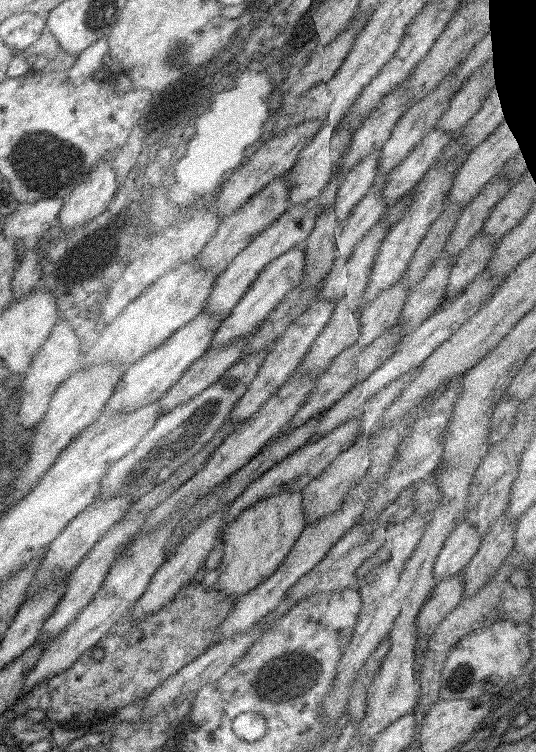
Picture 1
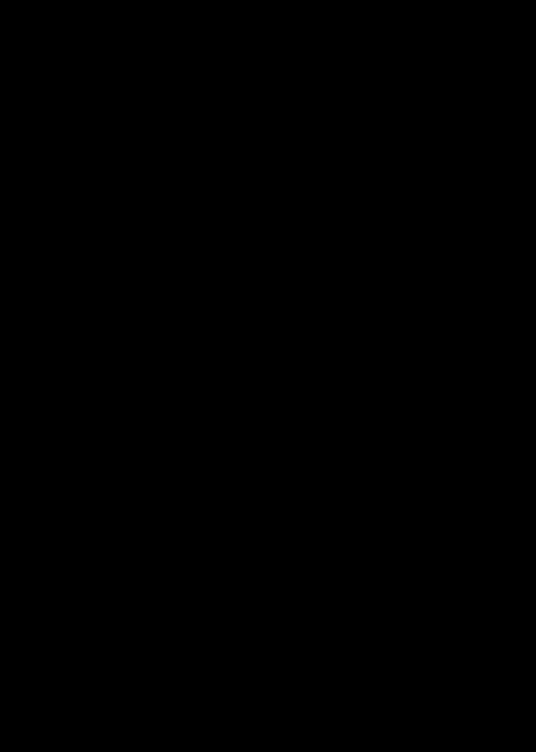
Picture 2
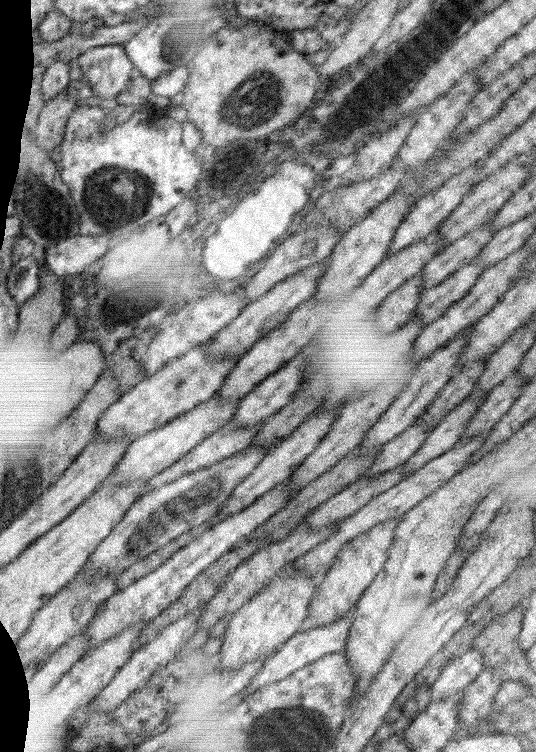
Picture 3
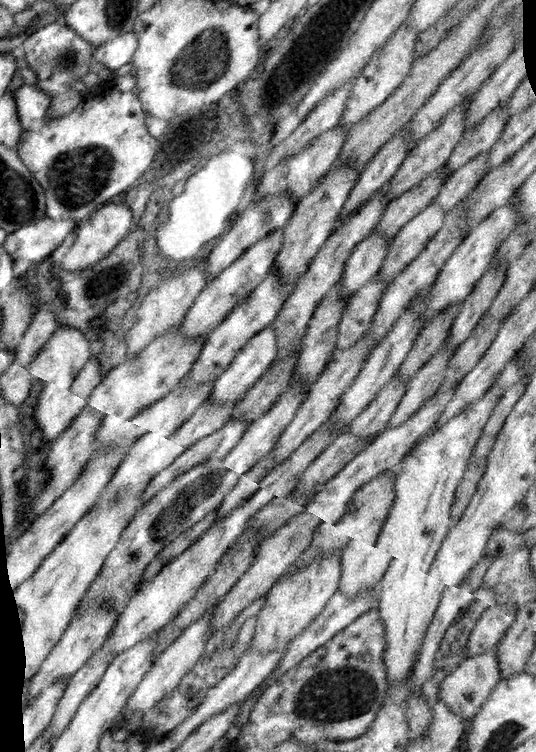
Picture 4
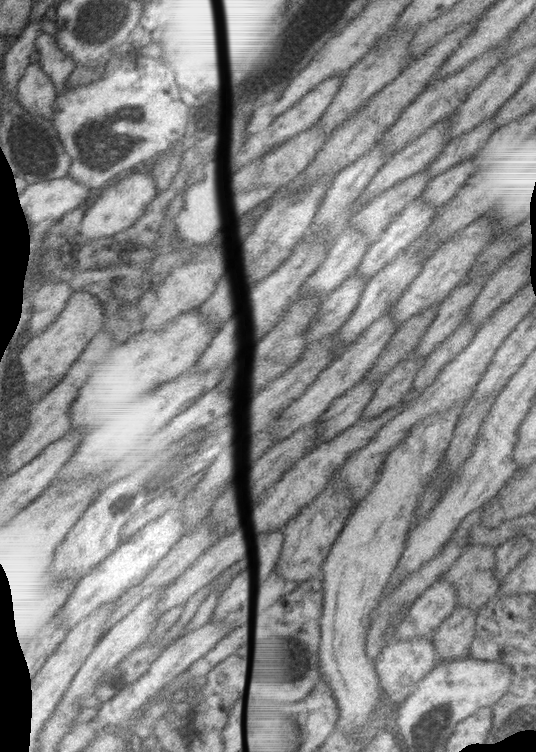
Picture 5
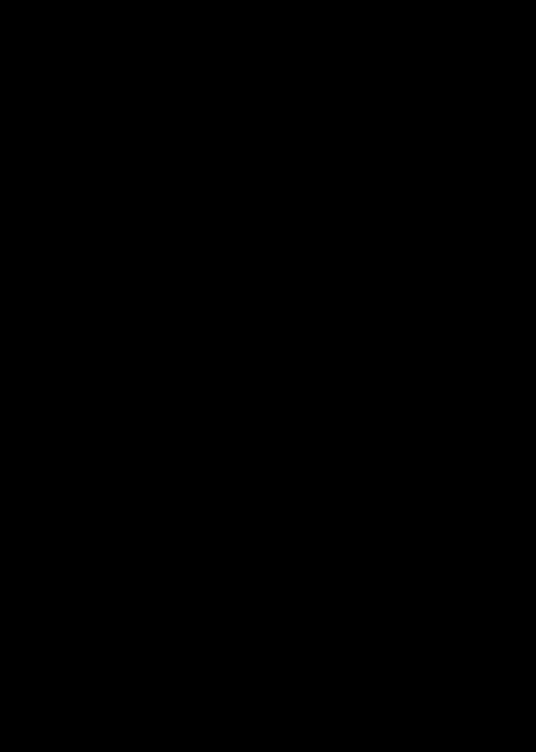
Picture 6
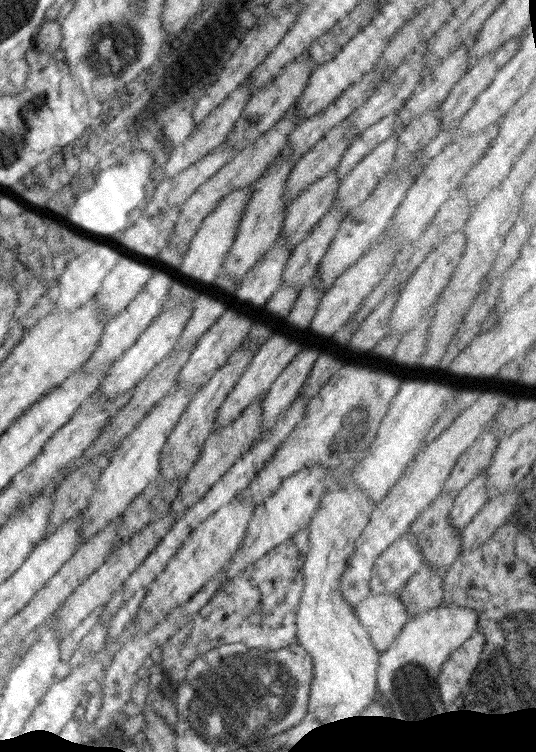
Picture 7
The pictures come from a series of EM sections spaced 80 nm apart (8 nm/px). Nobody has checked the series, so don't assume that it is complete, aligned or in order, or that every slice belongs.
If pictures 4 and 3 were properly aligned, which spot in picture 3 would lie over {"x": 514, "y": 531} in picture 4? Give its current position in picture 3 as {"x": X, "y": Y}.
{"x": 500, "y": 607}

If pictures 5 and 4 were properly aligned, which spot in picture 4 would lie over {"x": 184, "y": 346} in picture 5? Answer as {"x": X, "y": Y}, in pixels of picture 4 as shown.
{"x": 157, "y": 383}

